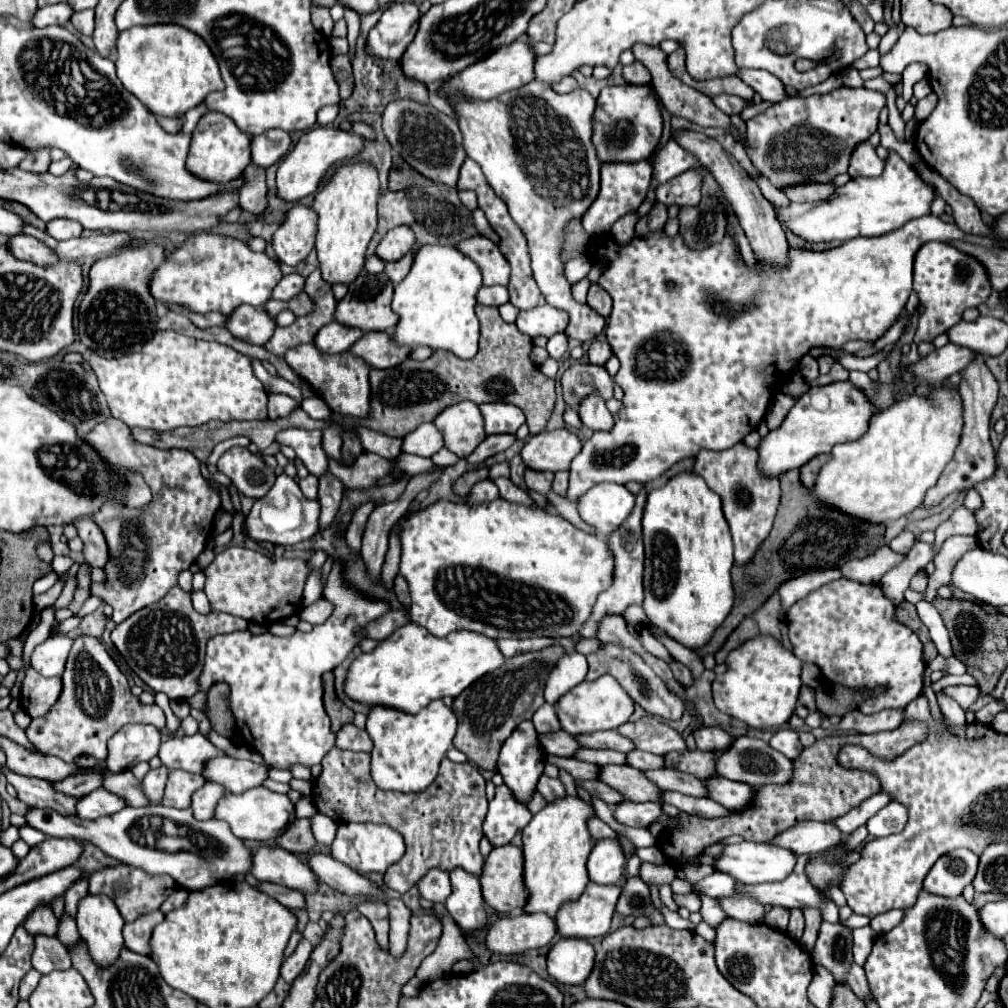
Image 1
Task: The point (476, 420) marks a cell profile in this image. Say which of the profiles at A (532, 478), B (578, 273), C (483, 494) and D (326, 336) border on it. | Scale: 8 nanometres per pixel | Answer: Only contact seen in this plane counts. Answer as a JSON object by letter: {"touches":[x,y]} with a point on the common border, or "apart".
{"A":"apart","B":"apart","C":"apart","D":"apart"}

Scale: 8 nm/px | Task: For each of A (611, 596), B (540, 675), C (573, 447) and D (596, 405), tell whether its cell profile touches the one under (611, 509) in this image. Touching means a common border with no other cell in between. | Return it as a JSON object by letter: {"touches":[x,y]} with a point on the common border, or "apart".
{"A":{"touches":[623,520]},"B":"apart","C":"apart","D":"apart"}

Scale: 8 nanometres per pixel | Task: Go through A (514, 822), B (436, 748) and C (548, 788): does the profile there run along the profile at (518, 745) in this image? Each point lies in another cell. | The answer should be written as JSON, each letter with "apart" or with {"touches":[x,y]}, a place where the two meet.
{"A":{"touches":[513,794]},"B":"apart","C":{"touches":[538,780]}}

